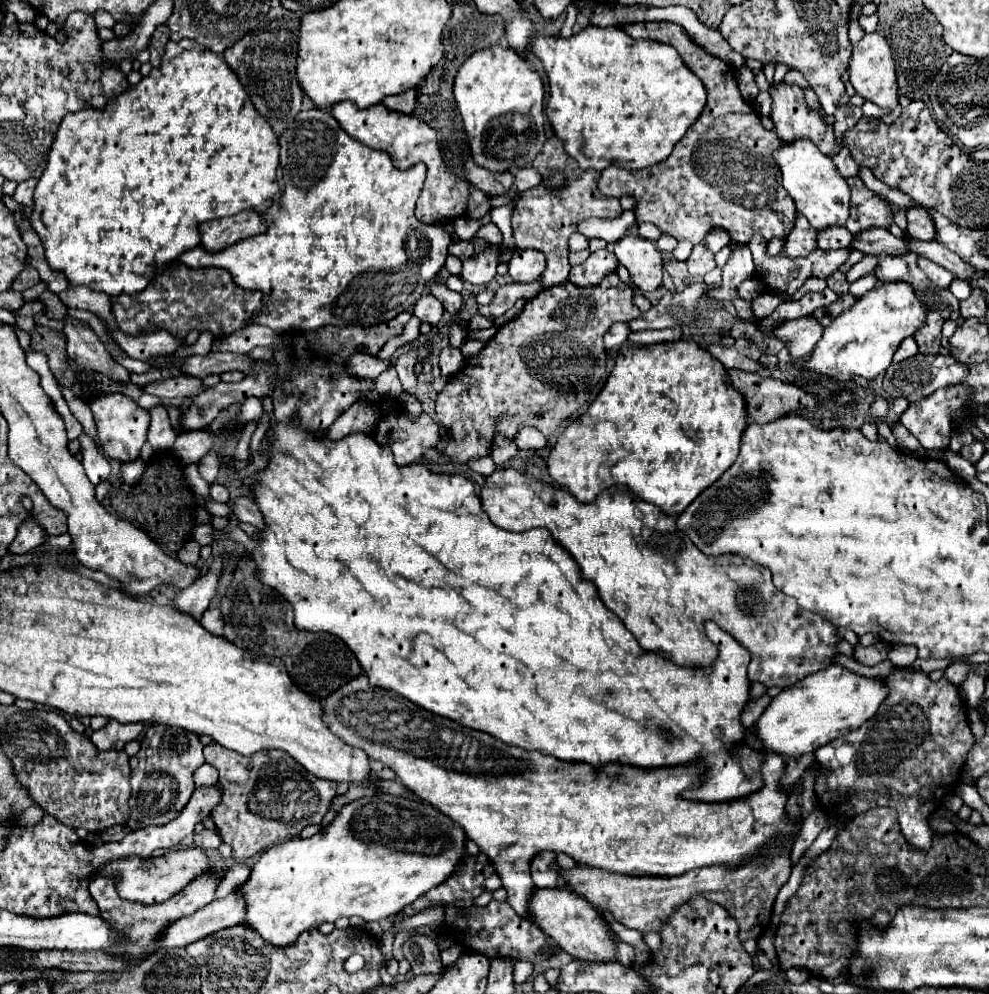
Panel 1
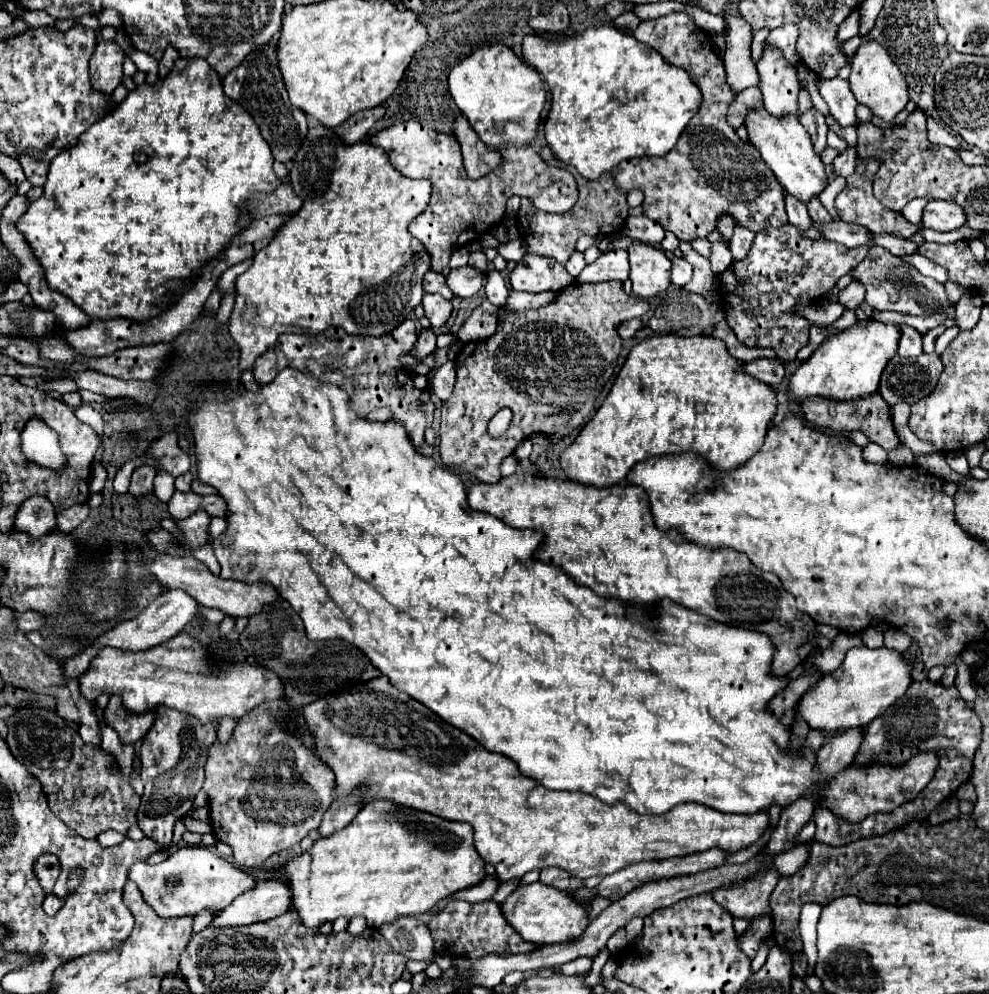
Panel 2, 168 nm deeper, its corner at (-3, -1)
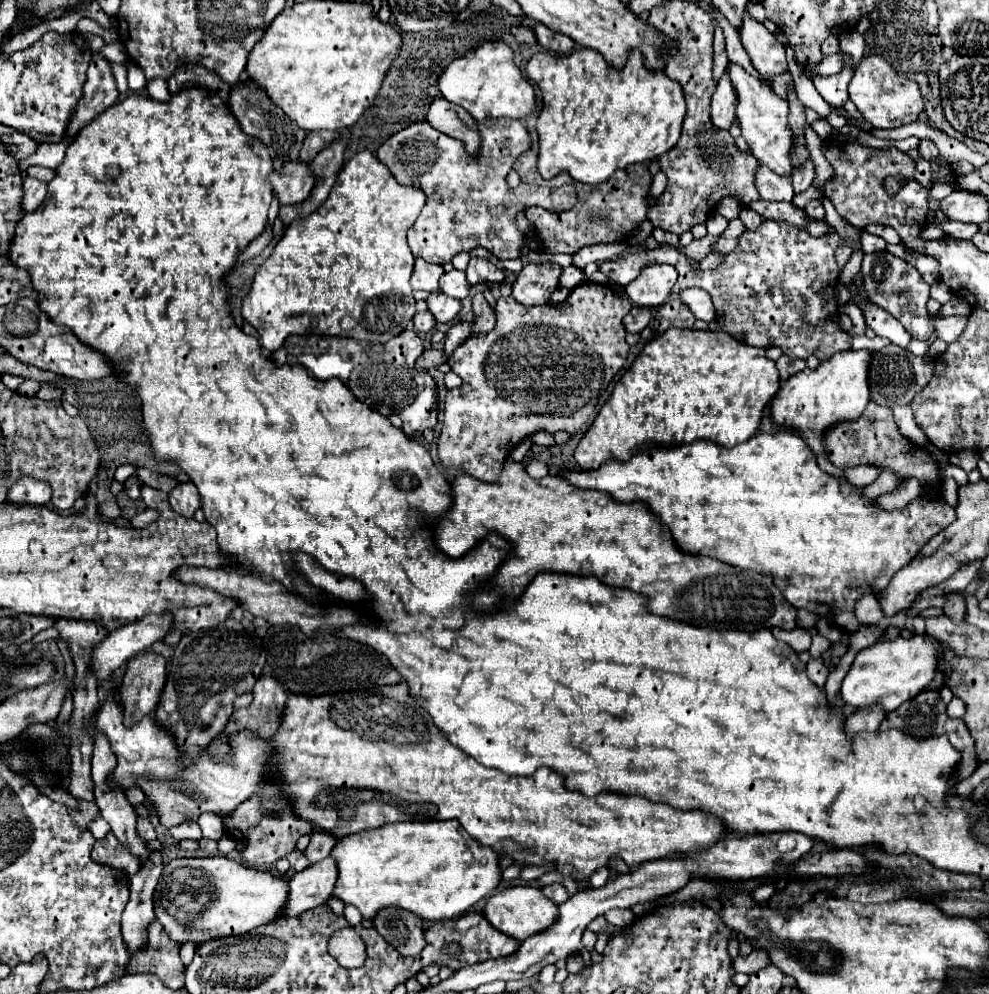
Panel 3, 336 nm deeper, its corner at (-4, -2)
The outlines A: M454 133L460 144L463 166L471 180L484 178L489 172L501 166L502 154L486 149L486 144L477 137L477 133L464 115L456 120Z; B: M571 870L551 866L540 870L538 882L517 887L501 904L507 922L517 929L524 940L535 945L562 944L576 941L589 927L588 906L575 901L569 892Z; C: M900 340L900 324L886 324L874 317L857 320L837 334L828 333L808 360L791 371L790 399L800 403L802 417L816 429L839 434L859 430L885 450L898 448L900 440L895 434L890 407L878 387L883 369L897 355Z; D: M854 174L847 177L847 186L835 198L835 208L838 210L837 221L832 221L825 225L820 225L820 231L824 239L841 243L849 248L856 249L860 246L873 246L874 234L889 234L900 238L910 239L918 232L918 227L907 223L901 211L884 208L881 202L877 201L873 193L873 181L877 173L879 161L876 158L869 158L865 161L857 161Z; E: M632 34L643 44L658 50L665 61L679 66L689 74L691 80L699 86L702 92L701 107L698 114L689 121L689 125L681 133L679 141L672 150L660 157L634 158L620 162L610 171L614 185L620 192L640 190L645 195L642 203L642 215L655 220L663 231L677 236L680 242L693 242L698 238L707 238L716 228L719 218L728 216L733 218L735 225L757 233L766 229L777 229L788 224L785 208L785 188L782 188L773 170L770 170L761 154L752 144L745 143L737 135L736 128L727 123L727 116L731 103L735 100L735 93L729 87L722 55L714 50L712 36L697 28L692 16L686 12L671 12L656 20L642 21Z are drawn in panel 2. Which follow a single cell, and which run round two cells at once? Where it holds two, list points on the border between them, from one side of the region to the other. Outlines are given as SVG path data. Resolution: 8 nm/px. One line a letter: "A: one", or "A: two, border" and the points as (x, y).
A: one
B: two, border (539, 881), (553, 887), (567, 891)
C: two, border (877, 391), (854, 399), (808, 396), (799, 402)
D: two, border (839, 220), (864, 225), (872, 232)
E: one

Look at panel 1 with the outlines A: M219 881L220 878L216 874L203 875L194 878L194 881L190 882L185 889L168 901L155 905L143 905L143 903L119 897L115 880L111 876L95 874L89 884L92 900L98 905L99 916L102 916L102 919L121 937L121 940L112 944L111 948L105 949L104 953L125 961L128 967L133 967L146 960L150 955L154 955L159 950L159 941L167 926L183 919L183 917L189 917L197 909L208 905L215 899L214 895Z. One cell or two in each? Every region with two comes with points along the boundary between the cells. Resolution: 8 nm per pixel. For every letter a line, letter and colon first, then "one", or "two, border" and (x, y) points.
A: one

